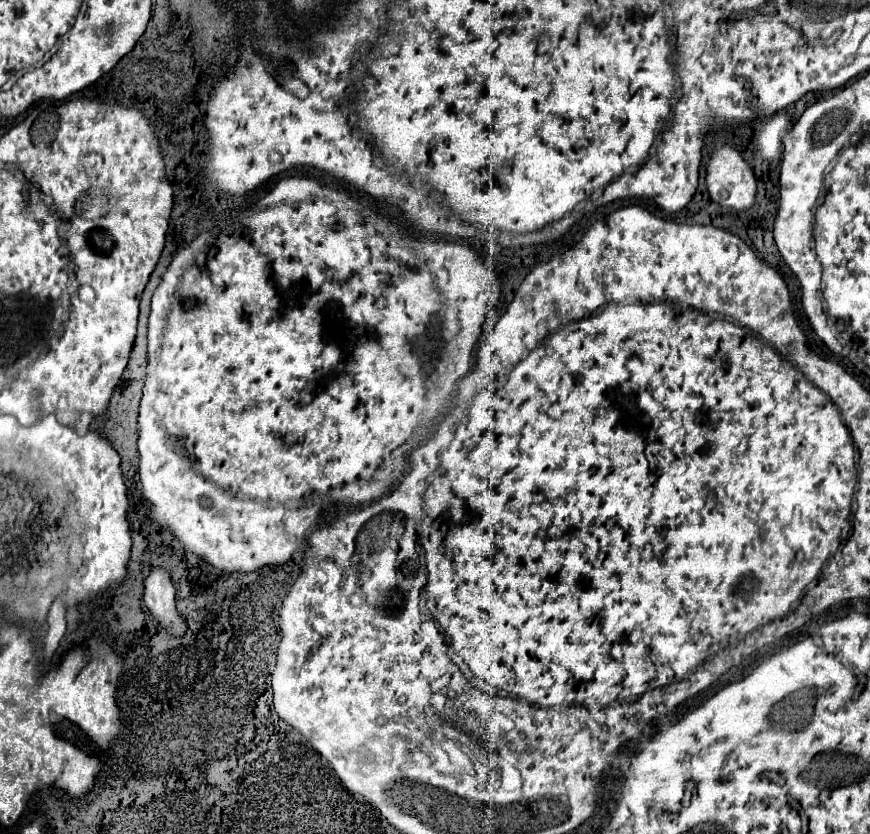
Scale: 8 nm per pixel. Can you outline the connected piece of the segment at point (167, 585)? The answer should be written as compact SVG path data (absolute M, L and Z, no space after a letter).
M152 568L152 572L144 580L144 602L148 610L156 616L160 626L166 630L168 636L180 638L188 630L186 620L176 610L176 598L174 598L174 586L170 582L168 572L162 568Z

